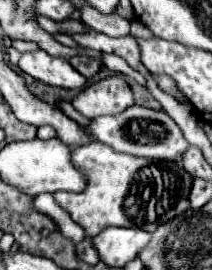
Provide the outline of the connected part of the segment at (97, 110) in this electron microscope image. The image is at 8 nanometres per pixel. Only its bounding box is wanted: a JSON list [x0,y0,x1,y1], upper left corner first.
[72,76,134,118]

